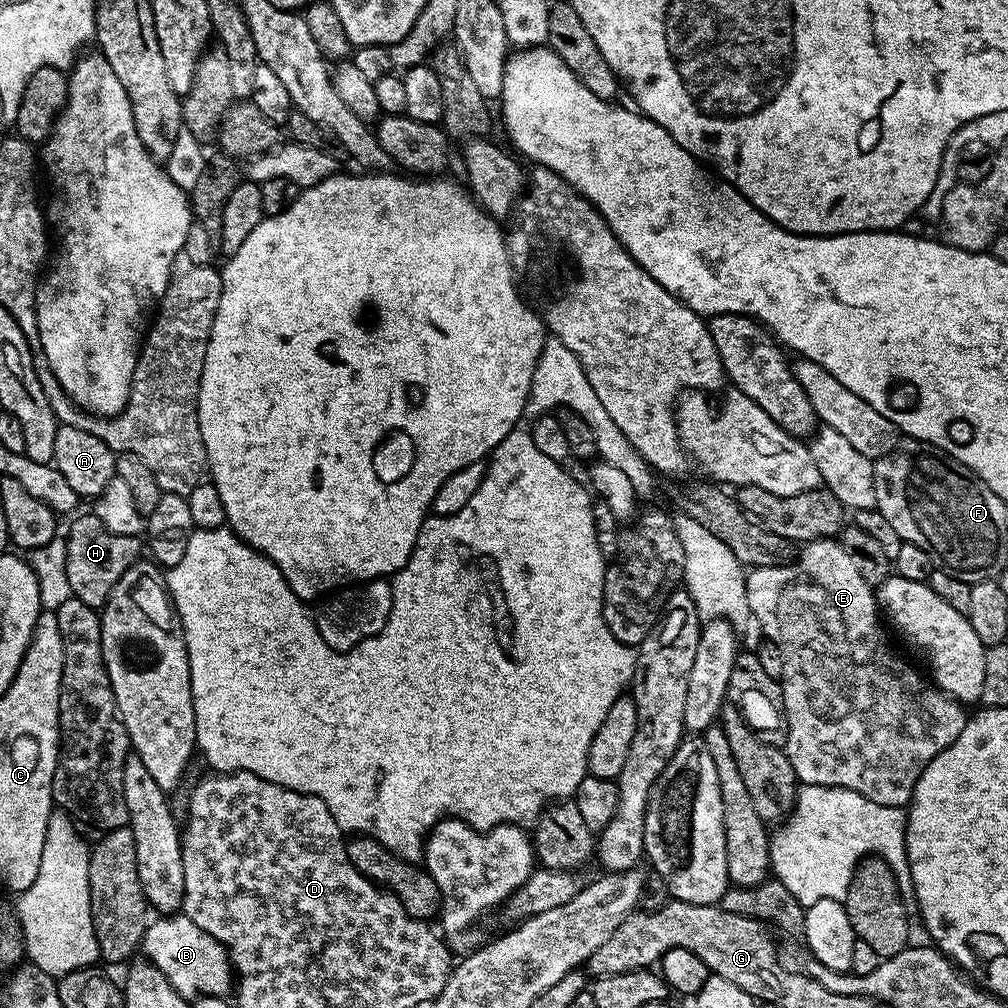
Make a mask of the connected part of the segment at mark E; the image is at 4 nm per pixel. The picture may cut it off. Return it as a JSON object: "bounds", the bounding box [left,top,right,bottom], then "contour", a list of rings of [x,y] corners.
{"bounds":[746,539,969,808],"contour":[[[839,539],[810,540],[801,548],[804,549],[801,552],[799,549],[798,555],[791,562],[776,563],[768,567],[753,567],[746,576],[748,605],[752,607],[755,623],[760,623],[761,630],[765,632],[763,635],[782,650],[784,663],[782,683],[788,723],[788,740],[783,744],[783,750],[790,758],[790,766],[794,766],[794,774],[801,785],[817,784],[818,786],[849,788],[862,794],[870,802],[878,802],[882,806],[904,808],[912,802],[914,786],[922,770],[926,770],[929,762],[938,754],[942,754],[942,750],[946,750],[946,746],[950,746],[950,742],[954,742],[958,734],[962,734],[969,713],[965,705],[954,697],[947,696],[925,673],[924,677],[918,669],[911,668],[902,657],[892,653],[892,648],[888,645],[888,636],[884,633],[885,625],[878,611],[877,593],[873,585],[868,584],[866,578],[862,578],[862,574],[858,574],[858,566],[854,566],[850,554],[846,554]]]}

